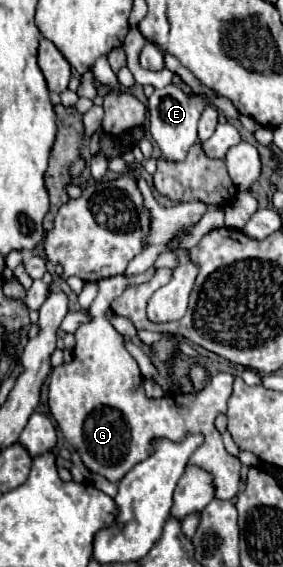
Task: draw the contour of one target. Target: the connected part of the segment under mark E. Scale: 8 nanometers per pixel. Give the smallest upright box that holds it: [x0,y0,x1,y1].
[147,84,211,162]

